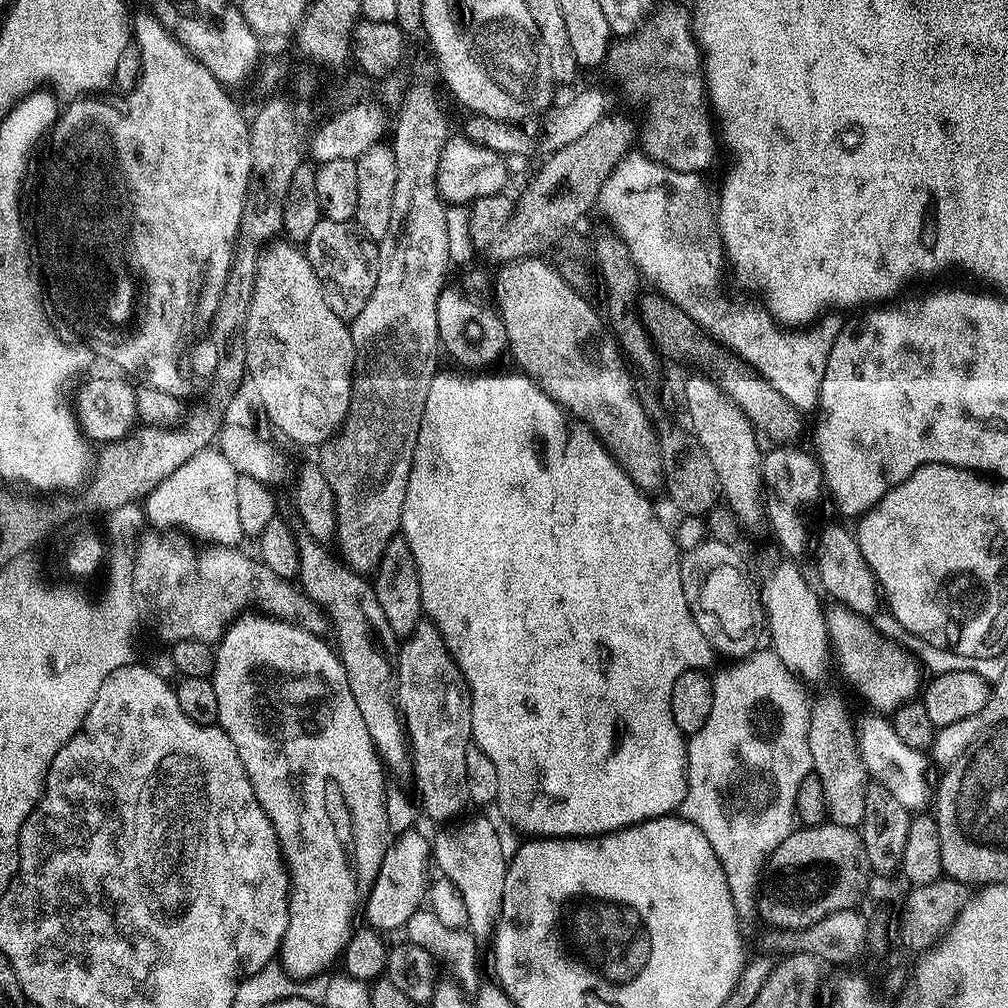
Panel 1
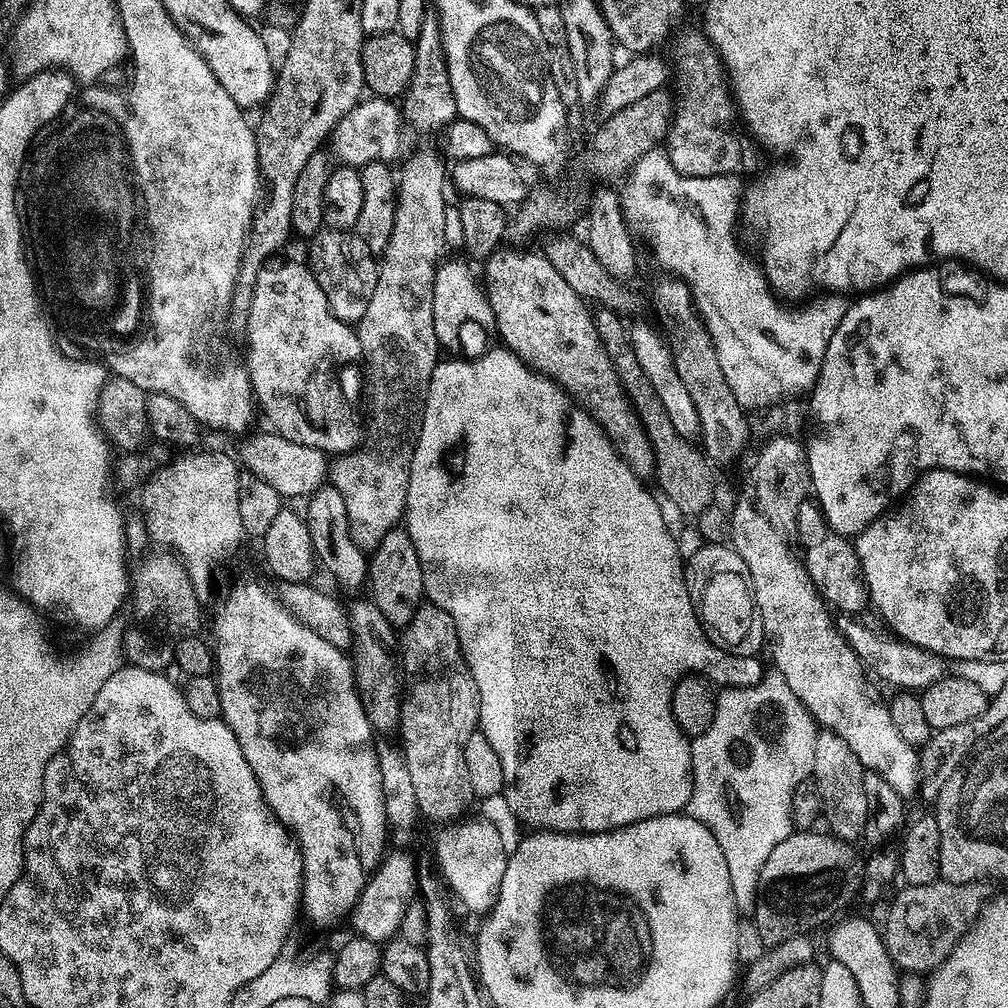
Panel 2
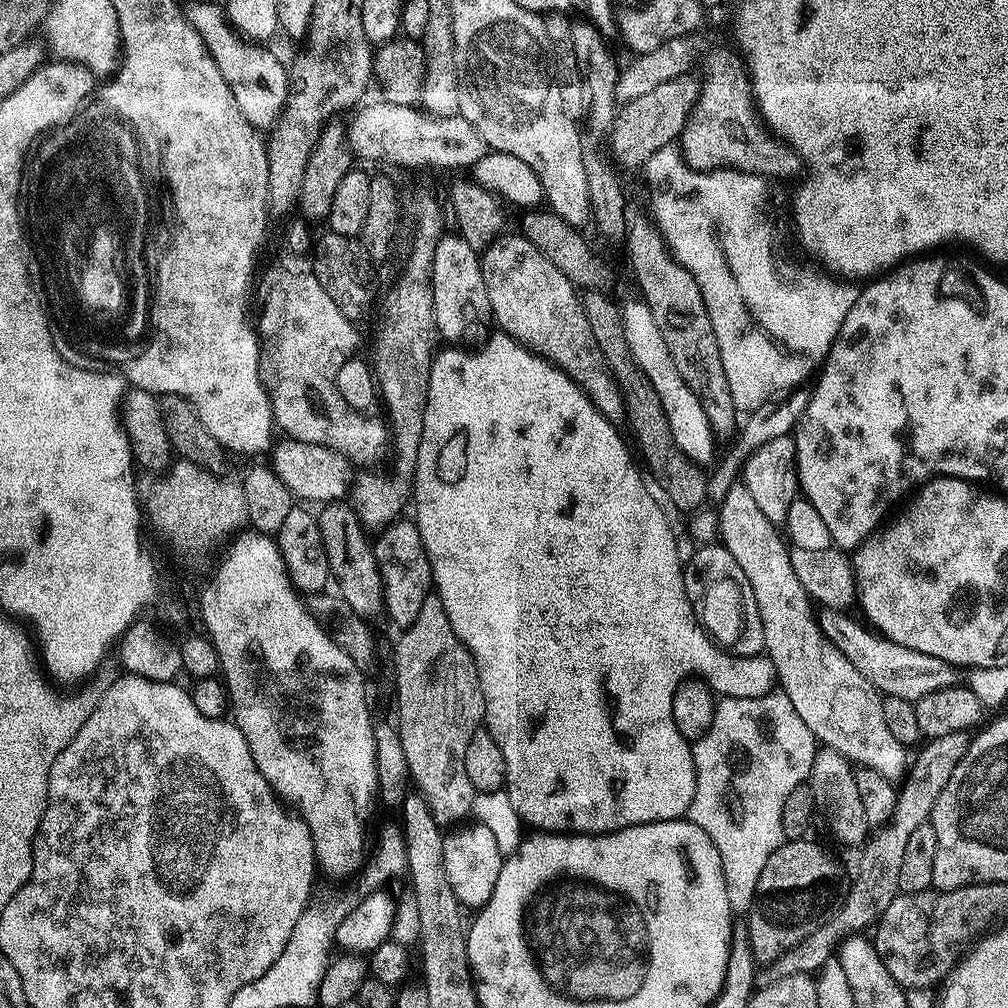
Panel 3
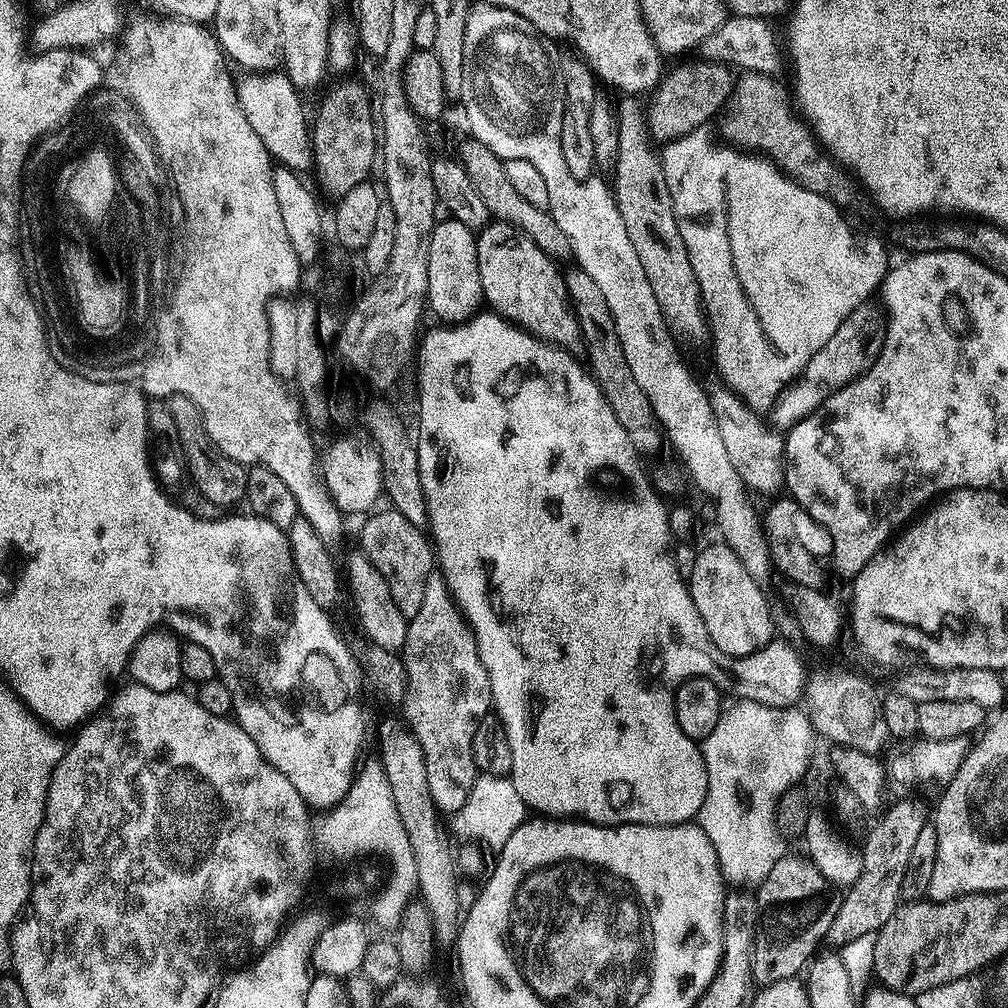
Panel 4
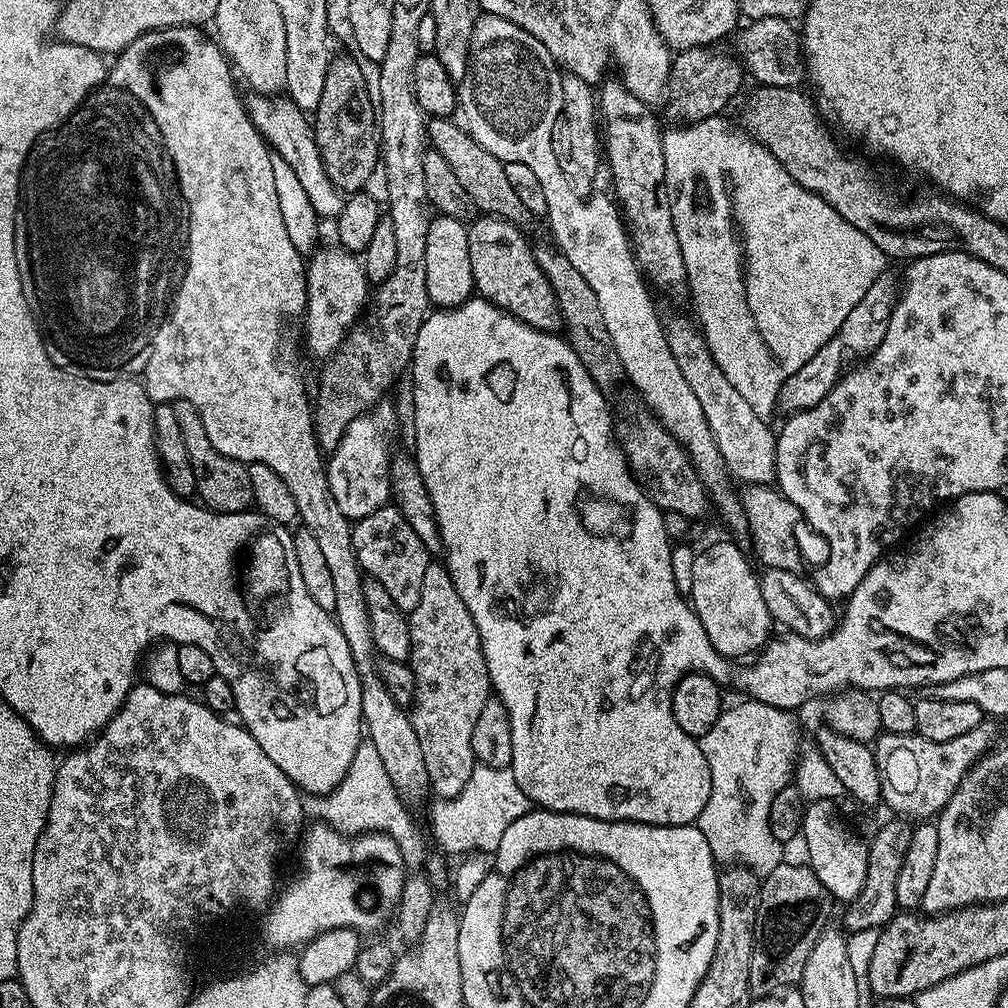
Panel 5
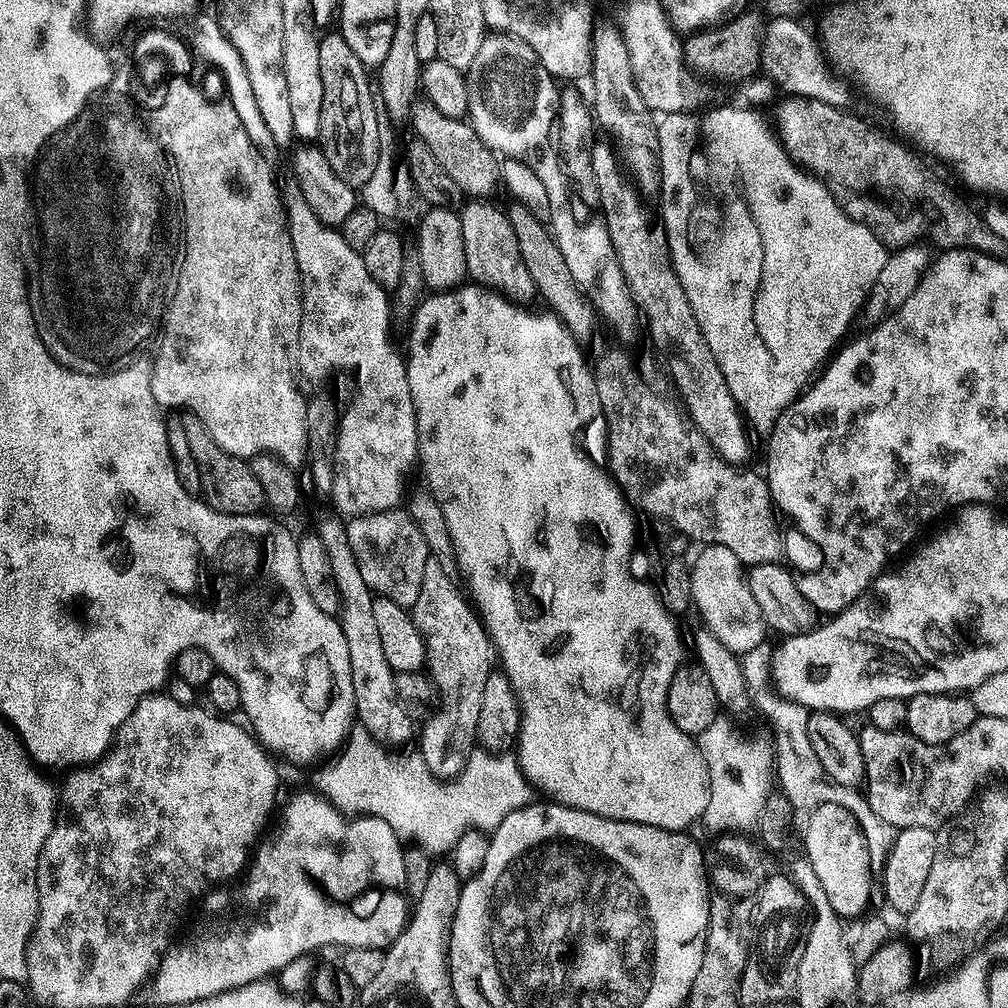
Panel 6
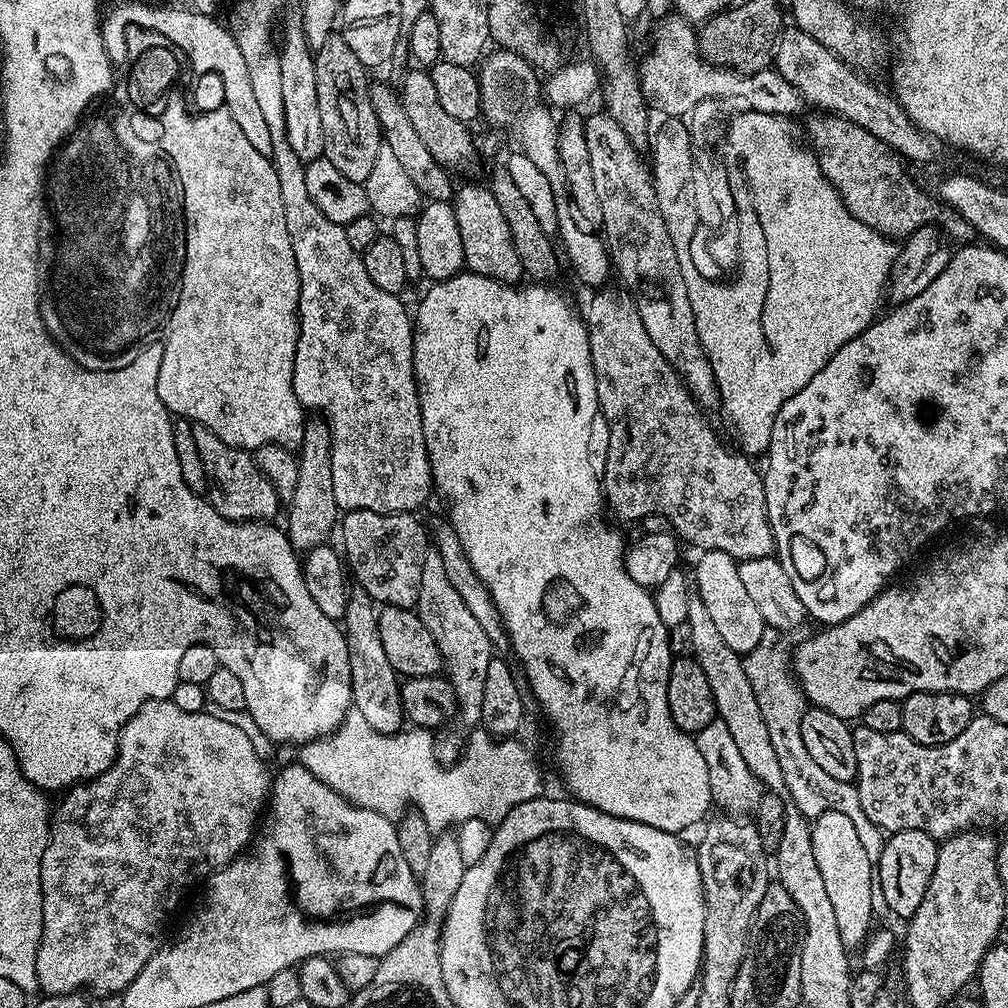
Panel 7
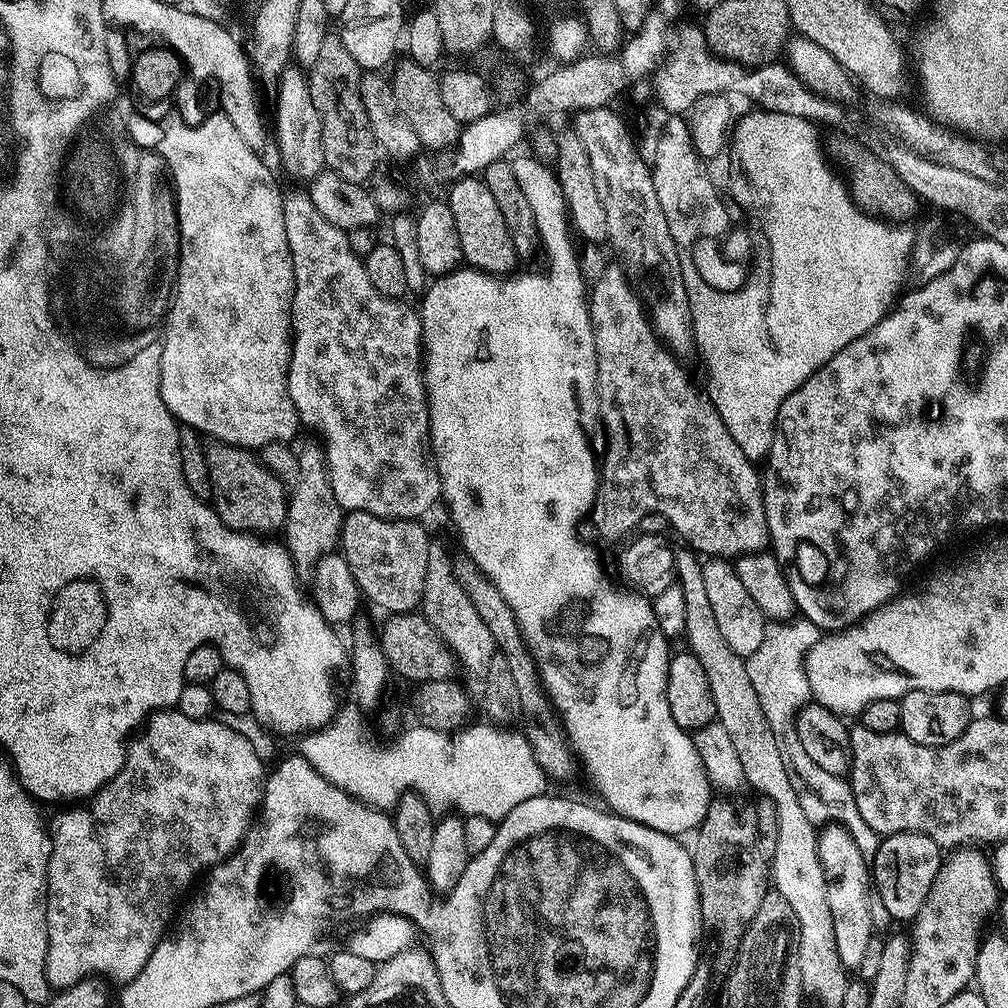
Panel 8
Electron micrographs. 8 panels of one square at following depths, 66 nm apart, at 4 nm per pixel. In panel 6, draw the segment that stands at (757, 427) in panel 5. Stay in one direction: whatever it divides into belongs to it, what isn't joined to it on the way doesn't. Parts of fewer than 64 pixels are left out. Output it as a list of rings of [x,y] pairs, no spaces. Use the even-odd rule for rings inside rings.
[[[597,142],[592,145],[592,165],[600,199],[598,208],[604,211],[602,222],[607,225],[610,240],[614,242],[614,250],[618,254],[632,300],[642,313],[643,323],[644,320],[648,323],[652,344],[664,355],[668,372],[684,399],[687,419],[729,464],[747,465],[752,448],[748,445],[749,429],[746,421],[726,386],[726,378],[722,378],[718,362],[714,362],[714,354],[710,354],[710,346],[706,346],[706,338],[702,338],[698,318],[694,318],[694,310],[690,310],[682,282],[676,276],[669,257],[662,248],[660,253],[656,245],[652,224],[644,210],[645,201],[631,179],[622,171],[616,149],[611,143]]]

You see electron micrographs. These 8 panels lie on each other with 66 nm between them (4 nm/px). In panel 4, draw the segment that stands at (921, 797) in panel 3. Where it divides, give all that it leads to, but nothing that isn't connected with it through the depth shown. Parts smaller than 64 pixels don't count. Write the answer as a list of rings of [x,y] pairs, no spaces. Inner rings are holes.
[[[896,800],[891,804],[892,801],[863,833],[864,844],[860,848],[862,874],[858,874],[858,878],[847,885],[848,893],[842,896],[840,909],[834,922],[830,922],[826,937],[827,943],[832,943],[836,948],[852,944],[855,940],[867,941],[875,937],[880,928],[890,922],[902,903],[902,878],[906,874],[906,866],[910,863],[910,854],[922,826],[930,823],[930,808],[920,800]]]

